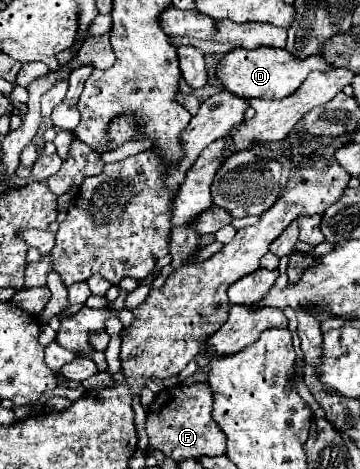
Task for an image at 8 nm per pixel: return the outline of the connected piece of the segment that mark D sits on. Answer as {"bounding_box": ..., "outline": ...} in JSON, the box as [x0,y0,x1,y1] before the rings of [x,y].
{"bounding_box":[217,47,331,99],"outline":[[[257,47],[257,49],[235,49],[227,53],[217,67],[217,79],[223,87],[237,97],[259,97],[259,99],[283,99],[289,97],[293,91],[301,87],[311,71],[329,71],[331,65],[319,57],[309,55],[305,59],[297,59],[287,49],[273,49],[273,47]]]}

